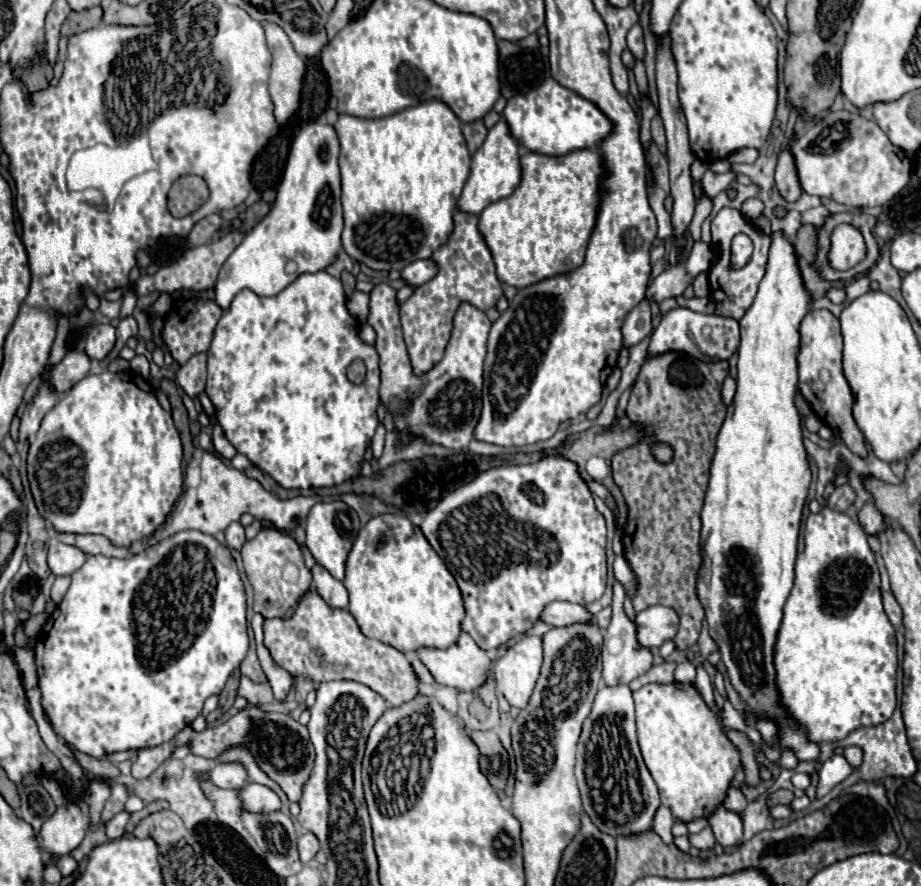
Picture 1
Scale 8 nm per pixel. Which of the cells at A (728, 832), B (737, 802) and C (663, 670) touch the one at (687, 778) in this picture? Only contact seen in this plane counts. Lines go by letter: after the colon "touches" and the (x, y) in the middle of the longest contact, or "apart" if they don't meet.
A: touches (714, 811)
B: touches (726, 795)
C: touches (653, 682)

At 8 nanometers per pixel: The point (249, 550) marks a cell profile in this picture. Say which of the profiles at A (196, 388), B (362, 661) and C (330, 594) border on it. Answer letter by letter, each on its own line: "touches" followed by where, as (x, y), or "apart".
A: apart
B: touches (301, 595)
C: touches (311, 577)

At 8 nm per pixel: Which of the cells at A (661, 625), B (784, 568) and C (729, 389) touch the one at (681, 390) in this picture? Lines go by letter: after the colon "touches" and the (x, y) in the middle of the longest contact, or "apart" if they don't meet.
A: touches (675, 613)
B: touches (700, 517)
C: touches (720, 392)

